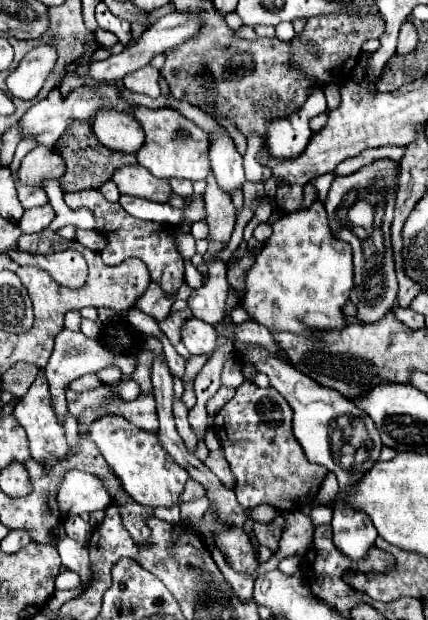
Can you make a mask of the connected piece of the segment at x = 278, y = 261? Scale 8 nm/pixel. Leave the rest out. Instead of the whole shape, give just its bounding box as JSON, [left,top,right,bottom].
[242,200,352,334]

